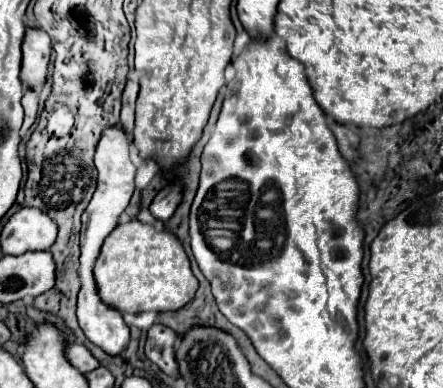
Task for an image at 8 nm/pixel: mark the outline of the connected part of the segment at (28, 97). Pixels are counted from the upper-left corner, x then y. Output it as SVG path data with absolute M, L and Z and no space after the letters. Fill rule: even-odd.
M27 90L23 94L23 100L21 100L23 108L25 108L25 122L23 122L23 128L21 128L21 136L33 126L35 122L35 116L37 116L37 92L31 92Z

